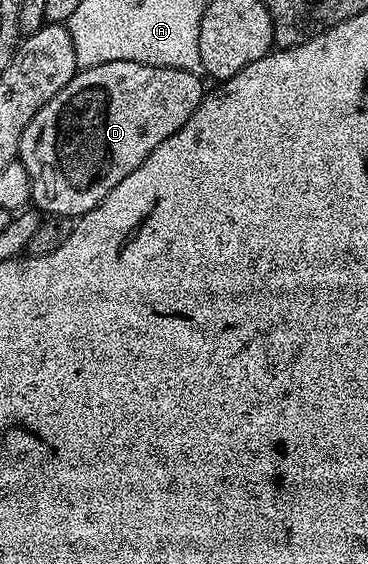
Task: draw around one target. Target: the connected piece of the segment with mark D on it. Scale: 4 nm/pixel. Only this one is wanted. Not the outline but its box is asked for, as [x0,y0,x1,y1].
[18,60,206,220]

